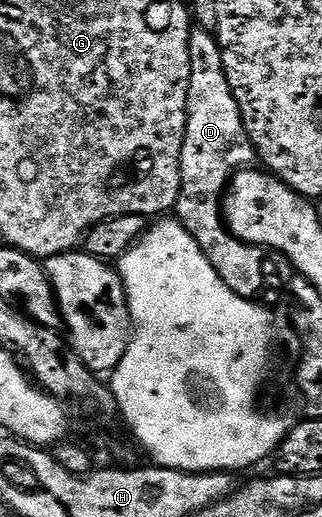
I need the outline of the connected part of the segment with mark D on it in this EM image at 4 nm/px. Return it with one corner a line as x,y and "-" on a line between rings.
214,32
190,33
190,85
186,103
186,133
180,154
180,194
174,203
176,218
192,234
196,246
212,262
212,270
236,295
254,300
266,288
267,249
234,239
222,218
222,198
234,175
255,163
254,143
248,138
242,111
228,86
222,48

